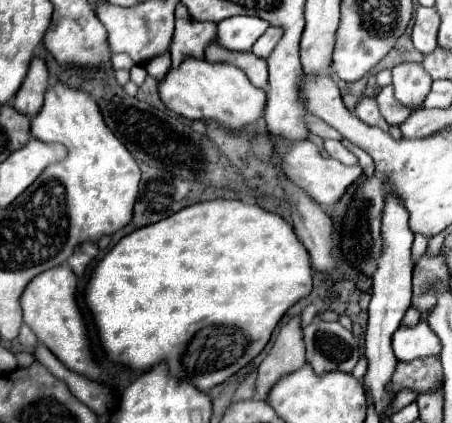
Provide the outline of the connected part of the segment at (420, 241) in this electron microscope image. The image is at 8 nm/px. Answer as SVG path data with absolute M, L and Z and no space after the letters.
M421 234L414 236L414 242L412 245L412 261L416 264L416 261L426 252L429 239Z

